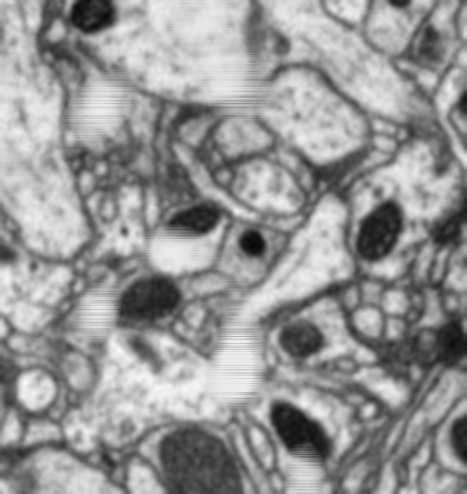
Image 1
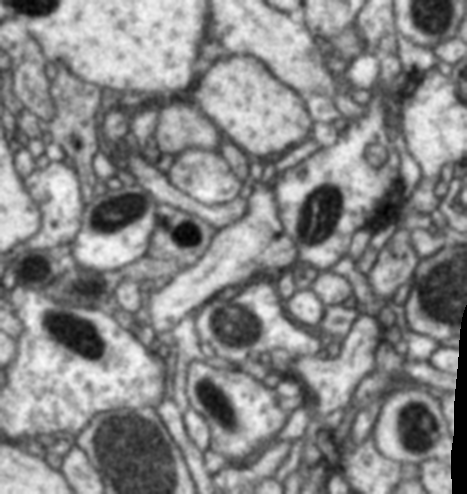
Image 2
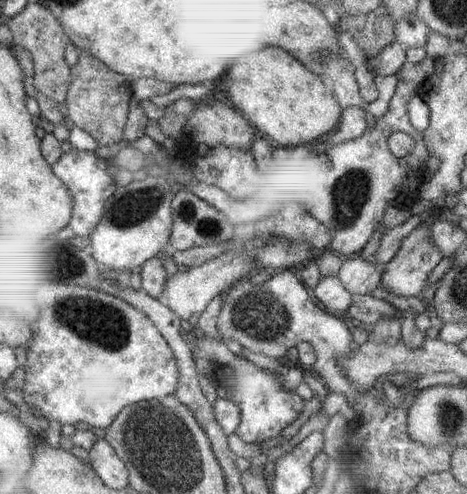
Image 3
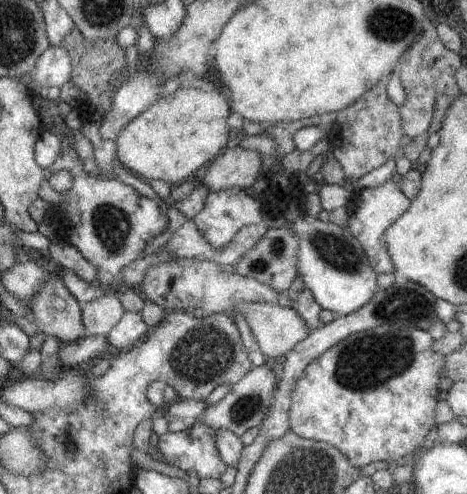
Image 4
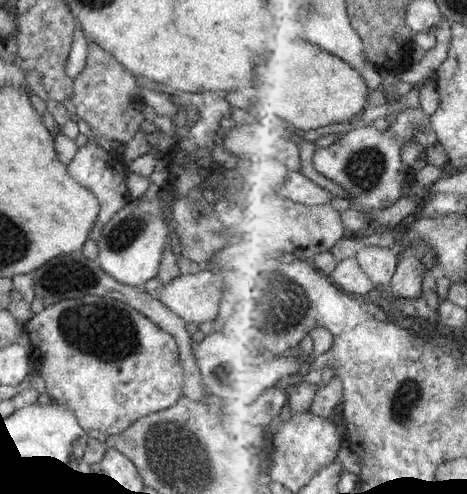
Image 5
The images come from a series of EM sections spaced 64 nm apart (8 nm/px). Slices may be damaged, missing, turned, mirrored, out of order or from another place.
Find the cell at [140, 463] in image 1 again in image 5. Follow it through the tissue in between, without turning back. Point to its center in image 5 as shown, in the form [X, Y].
[119, 475]

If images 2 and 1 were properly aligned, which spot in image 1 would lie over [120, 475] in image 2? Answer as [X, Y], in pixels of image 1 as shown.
[185, 489]

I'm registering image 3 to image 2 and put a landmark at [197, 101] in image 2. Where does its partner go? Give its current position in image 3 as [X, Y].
[223, 90]

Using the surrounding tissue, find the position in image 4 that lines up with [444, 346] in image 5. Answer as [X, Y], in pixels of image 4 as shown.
[35, 399]

